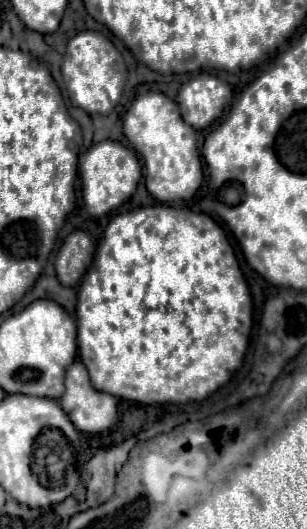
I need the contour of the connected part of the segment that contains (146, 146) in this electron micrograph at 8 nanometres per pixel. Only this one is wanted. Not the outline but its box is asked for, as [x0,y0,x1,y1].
[123,92,203,200]

